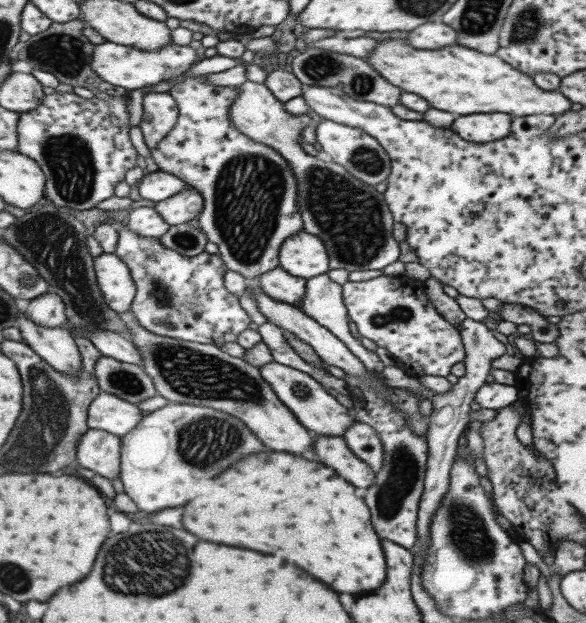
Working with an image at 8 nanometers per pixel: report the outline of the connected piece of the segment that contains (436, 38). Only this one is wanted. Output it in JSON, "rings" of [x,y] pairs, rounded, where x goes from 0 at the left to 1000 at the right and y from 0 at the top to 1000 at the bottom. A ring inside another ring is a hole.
{"rings":[[[754,34],[725,35],[696,55],[696,71],[706,77],[744,80],[780,67],[778,51]]]}

